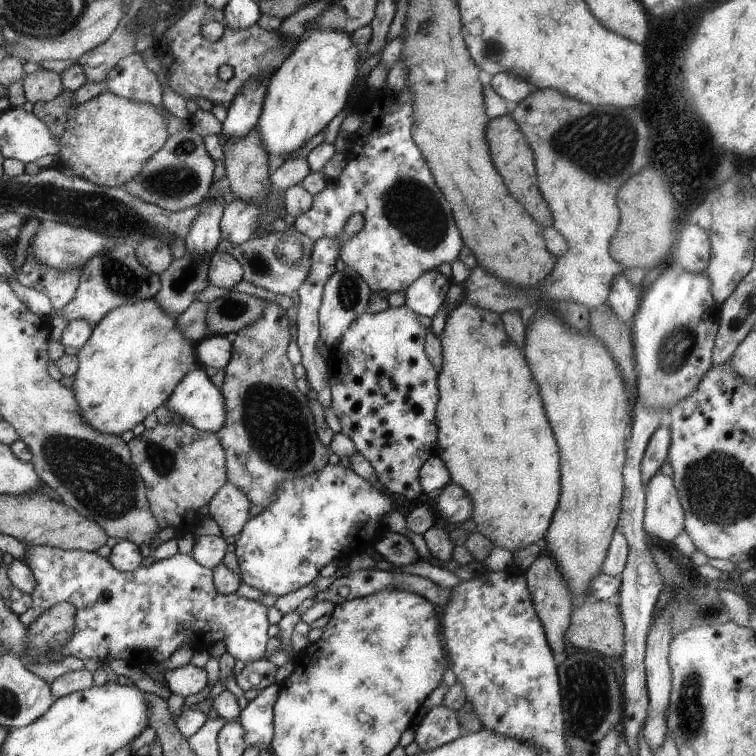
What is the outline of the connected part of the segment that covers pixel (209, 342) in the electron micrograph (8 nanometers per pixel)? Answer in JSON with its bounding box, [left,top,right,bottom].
[193,335,232,369]

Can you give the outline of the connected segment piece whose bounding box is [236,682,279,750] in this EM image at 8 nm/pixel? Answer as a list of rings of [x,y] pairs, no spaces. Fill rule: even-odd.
[[[274,682],[240,710],[236,722],[242,727],[243,743],[247,747],[263,744],[268,749],[272,740],[272,709],[278,691],[278,684]]]

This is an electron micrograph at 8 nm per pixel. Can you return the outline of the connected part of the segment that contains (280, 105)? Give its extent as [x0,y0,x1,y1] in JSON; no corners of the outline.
[254,29,359,161]

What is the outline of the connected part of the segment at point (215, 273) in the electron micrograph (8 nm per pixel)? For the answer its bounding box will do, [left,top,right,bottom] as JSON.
[208,251,242,290]

